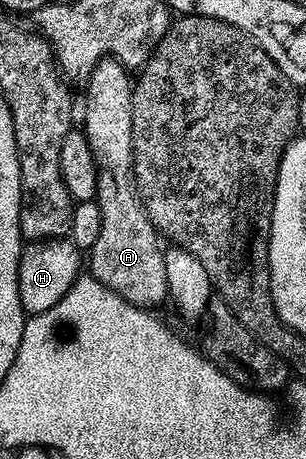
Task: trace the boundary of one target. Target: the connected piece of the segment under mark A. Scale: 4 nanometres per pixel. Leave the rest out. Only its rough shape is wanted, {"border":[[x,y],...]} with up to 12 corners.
{"border":[[92,69],[98,166],[88,271],[133,307],[166,303],[160,236],[134,190],[131,72]]}

